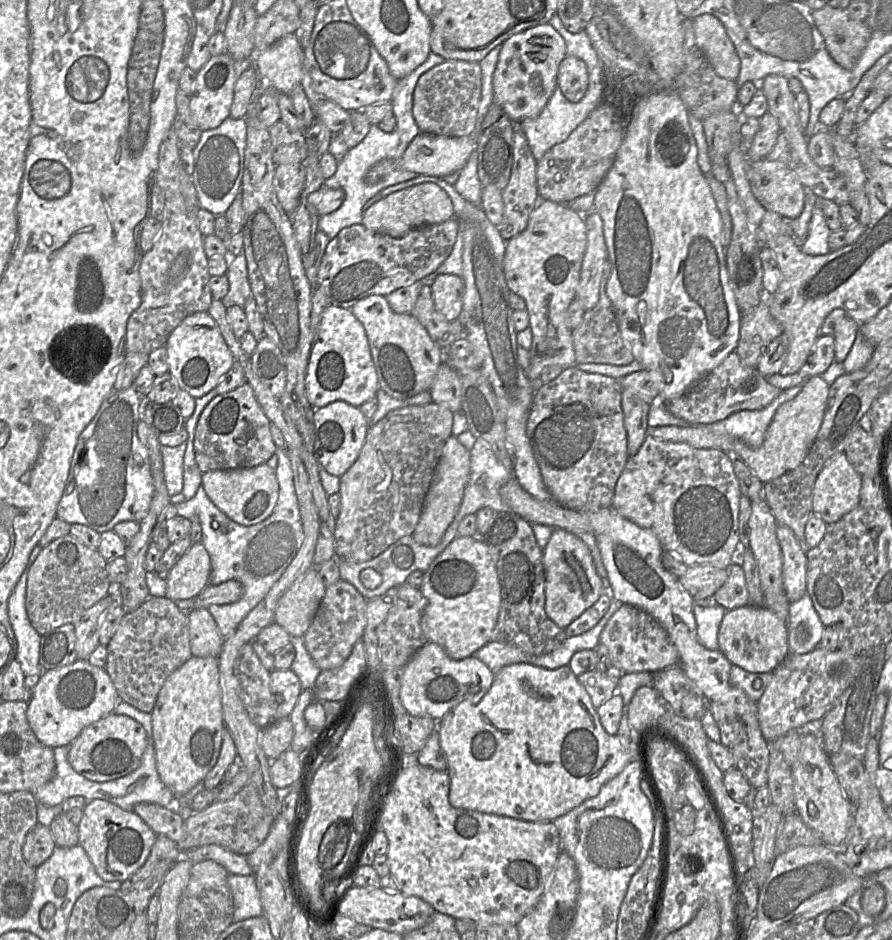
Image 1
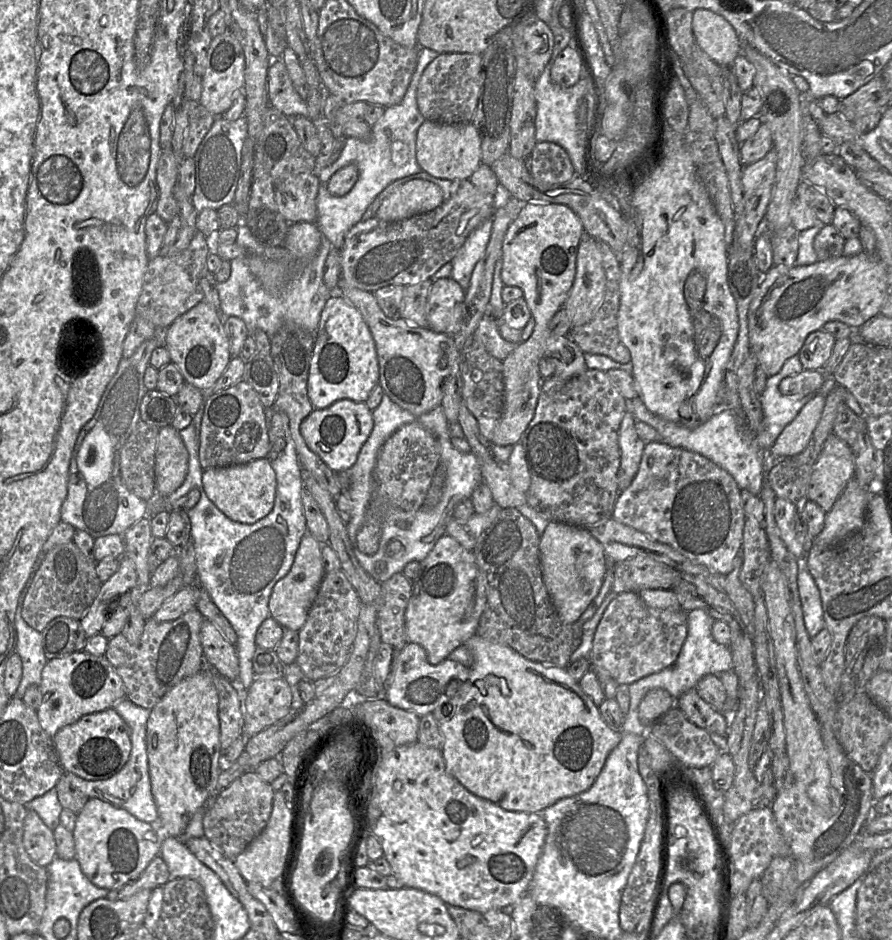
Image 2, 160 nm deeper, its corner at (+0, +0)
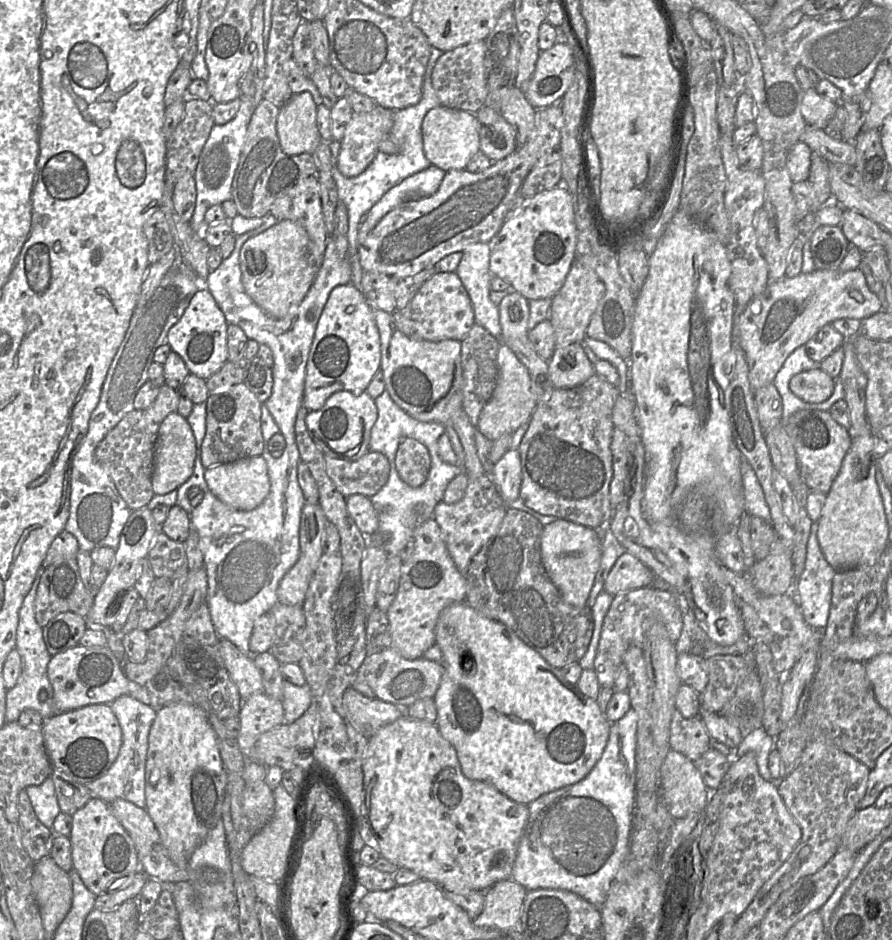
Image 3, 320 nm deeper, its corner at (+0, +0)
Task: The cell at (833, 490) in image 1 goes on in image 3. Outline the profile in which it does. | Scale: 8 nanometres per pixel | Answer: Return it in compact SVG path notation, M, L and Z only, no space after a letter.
M815 409L795 412L783 421L783 427L792 441L801 478L809 491L827 495L851 446L848 430L837 423L829 411Z

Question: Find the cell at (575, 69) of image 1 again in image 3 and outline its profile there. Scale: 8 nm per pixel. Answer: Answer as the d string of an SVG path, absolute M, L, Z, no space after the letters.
M554 43L548 50L540 50L534 73L524 94L529 103L536 109L546 108L553 103L559 103L572 84L574 73L575 57L573 49L565 43Z

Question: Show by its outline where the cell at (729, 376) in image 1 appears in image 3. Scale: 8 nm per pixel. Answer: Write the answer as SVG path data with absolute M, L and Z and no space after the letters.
M821 368L800 372L789 381L791 392L808 403L826 401L833 394L835 380Z

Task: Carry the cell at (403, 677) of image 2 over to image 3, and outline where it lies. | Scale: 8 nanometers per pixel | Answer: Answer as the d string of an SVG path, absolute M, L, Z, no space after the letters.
M392 648L385 649L377 654L366 655L358 669L364 681L374 691L376 698L392 703L404 709L424 698L433 698L441 681L444 668L424 658L407 660Z

